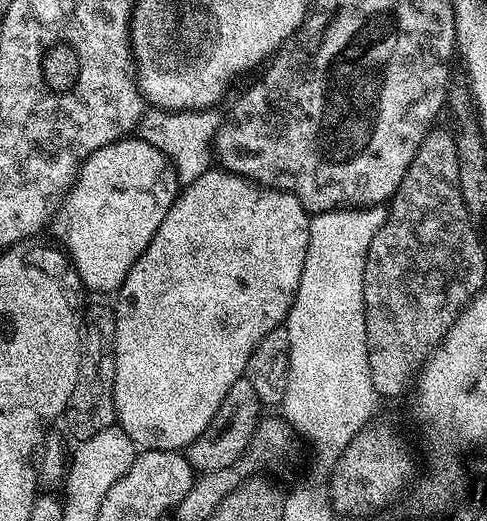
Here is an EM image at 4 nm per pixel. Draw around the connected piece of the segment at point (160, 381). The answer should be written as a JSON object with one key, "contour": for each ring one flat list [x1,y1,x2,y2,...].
{"contour":[[211,167,207,173,200,175,200,179,196,179,193,183,185,186,185,188,179,192,178,197,172,203,172,207,168,211,168,215,164,215,164,223,160,223,160,227,156,227,156,235,152,235,152,243,148,243,148,247,142,252,140,259,136,259,132,271,128,271,124,283,118,288,116,294,116,300,118,300,118,302,113,302,112,305,114,318,116,319,116,339,114,340,114,411,117,424,130,436,139,450,172,449,175,451,182,451,191,445,193,441,202,434,204,427,208,427,208,423,212,423,212,415,216,415,220,403,224,403,224,395,228,395,228,391,232,391,232,383,239,381,245,374,246,368,248,367,248,359,252,355,256,343,260,343,260,339,264,339,264,335,268,335,268,331,283,328,286,318,290,315,290,308,294,306,294,296,300,287,300,275,304,271,304,259,308,255,310,218,311,214,302,206,300,199,296,199,292,194,284,192,283,189,267,189,263,186,256,185,248,178,242,177,238,173,230,173,221,167]]}

